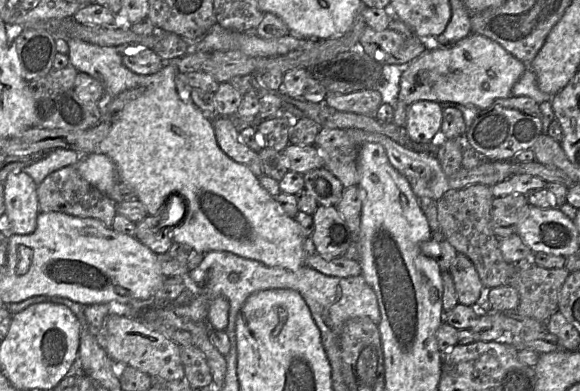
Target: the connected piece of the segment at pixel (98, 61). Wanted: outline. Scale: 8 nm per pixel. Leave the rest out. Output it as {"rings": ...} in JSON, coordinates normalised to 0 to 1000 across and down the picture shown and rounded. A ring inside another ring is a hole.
{"rings":[[[117,102],[119,164],[136,184],[171,205],[181,230],[181,253],[205,238],[241,223],[241,212],[269,212],[269,192],[240,192],[221,176],[210,153],[210,136],[193,120],[174,120],[141,102]]]}

